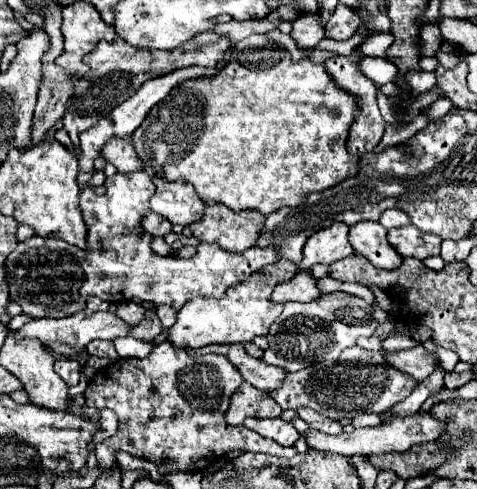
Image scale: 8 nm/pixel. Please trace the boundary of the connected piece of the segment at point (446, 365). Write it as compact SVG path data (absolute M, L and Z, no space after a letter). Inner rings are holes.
M438 345L435 346L441 365L447 372L452 372L456 364L459 362L458 355L451 350L444 349Z

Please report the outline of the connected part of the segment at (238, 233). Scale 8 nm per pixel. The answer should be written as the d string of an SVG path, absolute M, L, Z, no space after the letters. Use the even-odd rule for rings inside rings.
M210 204L206 220L190 224L192 234L200 242L216 242L228 252L244 252L260 238L266 216L258 210L234 212L224 204Z

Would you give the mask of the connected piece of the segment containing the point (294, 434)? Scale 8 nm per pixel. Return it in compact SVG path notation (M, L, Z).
M270 418L270 420L244 420L244 426L254 430L256 434L264 438L276 440L280 446L294 446L294 442L300 438L298 430L292 426L292 422L284 422L282 418Z

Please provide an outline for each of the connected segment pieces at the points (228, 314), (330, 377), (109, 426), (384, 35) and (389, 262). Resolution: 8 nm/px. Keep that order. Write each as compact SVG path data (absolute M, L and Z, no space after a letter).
M278 260L278 264L262 268L258 274L250 276L242 284L230 288L230 292L220 300L190 300L178 314L176 324L168 330L168 342L178 346L202 348L208 344L234 344L234 342L250 342L256 336L268 336L270 326L276 322L276 316L282 312L282 304L270 302L274 286L290 280L300 268L290 260Z
M348 348L342 352L338 362L334 366L328 366L322 370L304 368L300 372L290 372L286 378L286 384L278 392L268 392L282 410L300 406L312 408L332 420L340 418L354 418L362 412L368 414L382 414L390 410L394 404L402 402L410 392L416 388L416 380L412 376L406 376L404 372L396 370L386 362L386 358L380 352L370 352L364 348Z
M102 410L102 412L100 412L100 432L94 436L94 440L92 440L92 444L90 444L90 450L94 450L94 446L96 446L98 442L102 442L104 438L114 436L116 428L118 428L118 416L116 416L112 410Z
M378 32L378 34L372 34L366 42L362 42L360 50L372 56L386 56L386 46L390 46L392 40L394 36L390 36L390 32Z
M364 220L362 224L350 226L350 242L356 254L368 258L376 268L394 270L402 264L402 256L388 244L386 234L388 230L380 222Z

